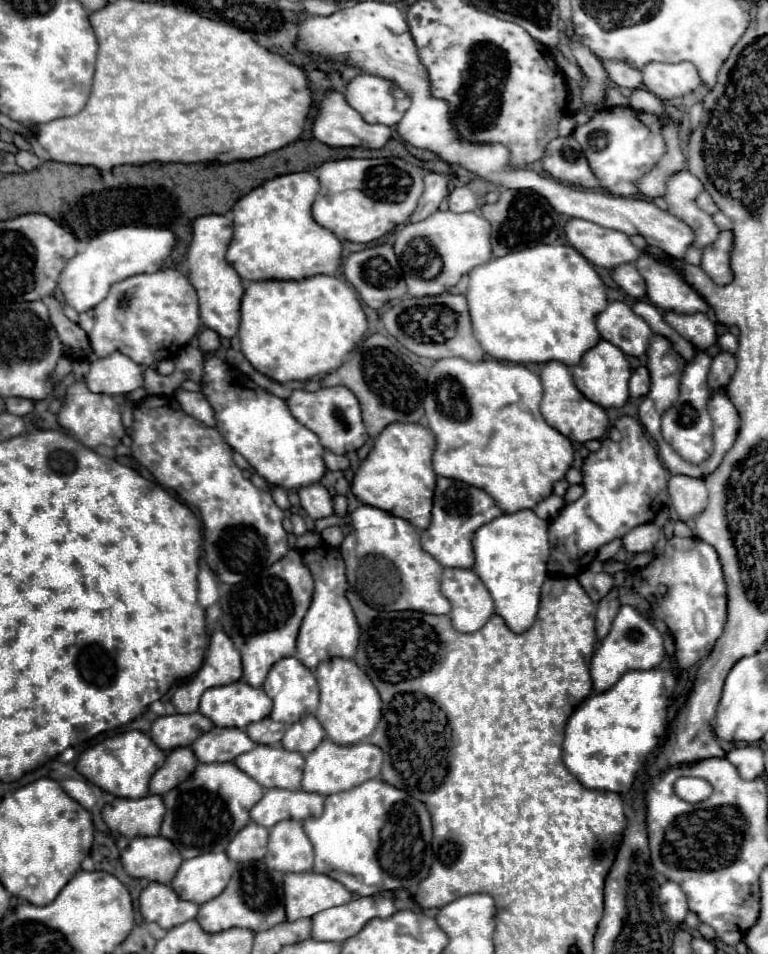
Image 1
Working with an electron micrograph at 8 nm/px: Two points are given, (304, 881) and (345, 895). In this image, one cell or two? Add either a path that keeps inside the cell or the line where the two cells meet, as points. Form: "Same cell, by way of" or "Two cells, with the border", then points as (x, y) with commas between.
Same cell, by way of (307, 878)

